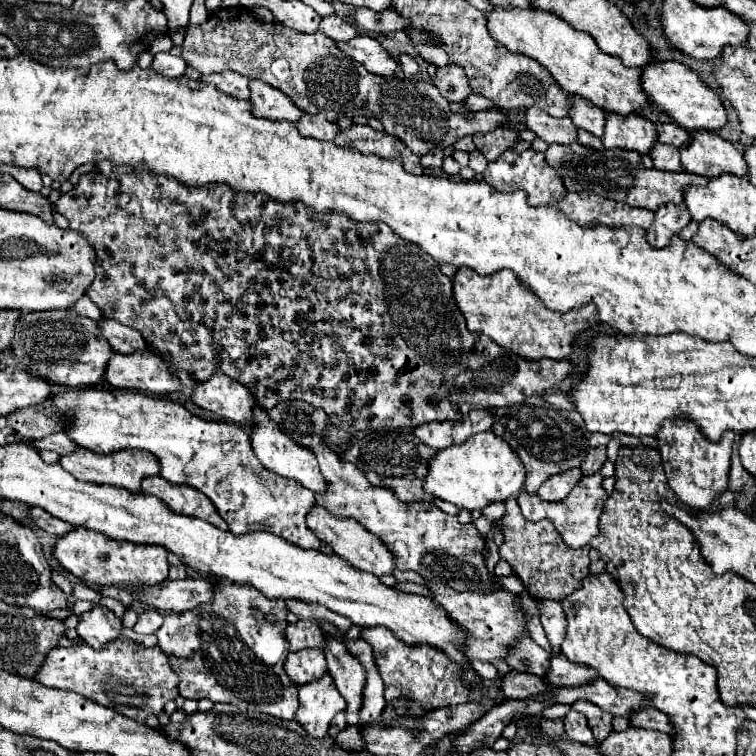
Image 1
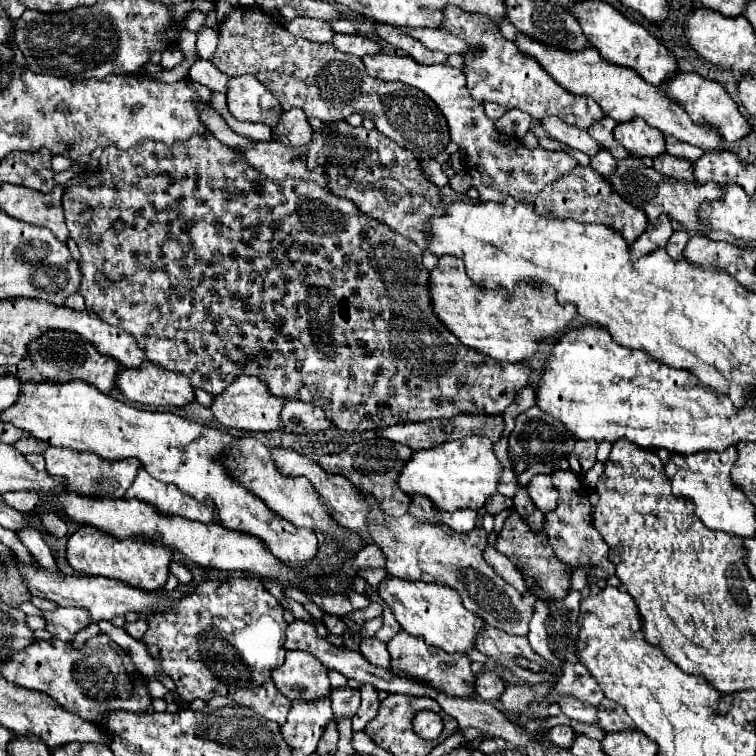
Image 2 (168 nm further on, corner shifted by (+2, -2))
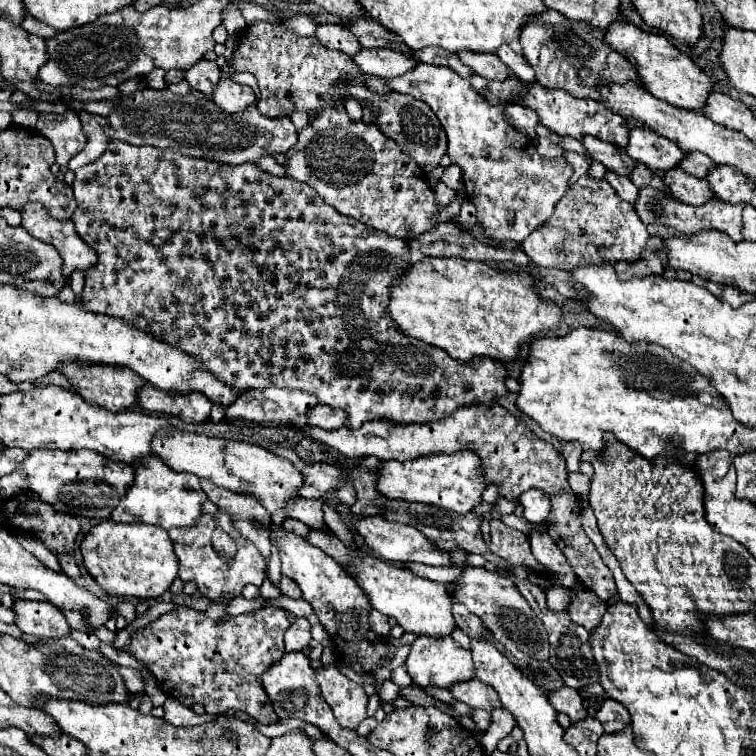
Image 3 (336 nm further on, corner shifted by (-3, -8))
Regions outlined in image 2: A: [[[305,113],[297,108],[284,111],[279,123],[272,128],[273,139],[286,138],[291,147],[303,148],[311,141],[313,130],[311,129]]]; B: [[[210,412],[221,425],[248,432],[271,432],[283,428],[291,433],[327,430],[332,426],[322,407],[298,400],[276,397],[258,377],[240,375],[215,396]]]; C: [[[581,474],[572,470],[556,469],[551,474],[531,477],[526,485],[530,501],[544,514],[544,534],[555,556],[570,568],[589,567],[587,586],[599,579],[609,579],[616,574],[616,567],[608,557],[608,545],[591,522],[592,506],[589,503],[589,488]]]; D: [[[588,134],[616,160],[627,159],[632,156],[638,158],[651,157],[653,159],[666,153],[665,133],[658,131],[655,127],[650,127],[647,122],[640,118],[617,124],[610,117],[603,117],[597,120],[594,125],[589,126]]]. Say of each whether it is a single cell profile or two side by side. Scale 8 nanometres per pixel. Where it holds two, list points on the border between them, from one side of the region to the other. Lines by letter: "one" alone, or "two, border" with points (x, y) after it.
A: one
B: two, border (288, 400), (280, 410), (279, 415), (282, 427)
C: two, border (551, 473), (551, 482), (557, 489), (558, 499), (556, 507), (544, 514)
D: two, border (617, 124), (612, 130), (613, 137), (631, 156)

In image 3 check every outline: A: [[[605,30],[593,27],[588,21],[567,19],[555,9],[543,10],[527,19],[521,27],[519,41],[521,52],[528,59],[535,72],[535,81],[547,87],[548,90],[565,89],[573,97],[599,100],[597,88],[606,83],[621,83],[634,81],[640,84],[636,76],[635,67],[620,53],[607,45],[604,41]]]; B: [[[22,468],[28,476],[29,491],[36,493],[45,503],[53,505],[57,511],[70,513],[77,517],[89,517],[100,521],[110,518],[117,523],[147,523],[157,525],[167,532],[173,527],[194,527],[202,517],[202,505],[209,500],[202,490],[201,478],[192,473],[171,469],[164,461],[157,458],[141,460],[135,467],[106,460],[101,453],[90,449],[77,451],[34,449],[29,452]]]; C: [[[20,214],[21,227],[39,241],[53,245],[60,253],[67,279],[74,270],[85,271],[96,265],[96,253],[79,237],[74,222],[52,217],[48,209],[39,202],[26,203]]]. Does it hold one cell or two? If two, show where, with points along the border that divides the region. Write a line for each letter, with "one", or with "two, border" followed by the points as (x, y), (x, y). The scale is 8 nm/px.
A: one
B: two, border (135, 467), (133, 480), (119, 503), (113, 509), (111, 517)
C: one

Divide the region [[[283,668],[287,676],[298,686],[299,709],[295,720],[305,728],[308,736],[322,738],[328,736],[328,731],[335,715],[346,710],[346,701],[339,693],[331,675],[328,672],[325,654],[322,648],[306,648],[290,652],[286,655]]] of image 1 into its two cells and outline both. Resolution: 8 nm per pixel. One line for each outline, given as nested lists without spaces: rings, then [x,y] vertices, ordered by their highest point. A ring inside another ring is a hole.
[[[306,648],[286,655],[283,668],[295,685],[318,681],[328,673],[322,648]]]
[[[325,673],[318,681],[298,686],[299,709],[295,720],[305,728],[308,736],[322,738],[328,731],[335,715],[346,710],[346,701],[339,693],[331,675]]]

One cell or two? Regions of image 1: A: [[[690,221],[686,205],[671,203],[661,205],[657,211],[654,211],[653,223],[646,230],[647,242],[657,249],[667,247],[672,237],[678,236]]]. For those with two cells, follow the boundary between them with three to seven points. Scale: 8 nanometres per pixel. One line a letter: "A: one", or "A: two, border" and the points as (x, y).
A: one

